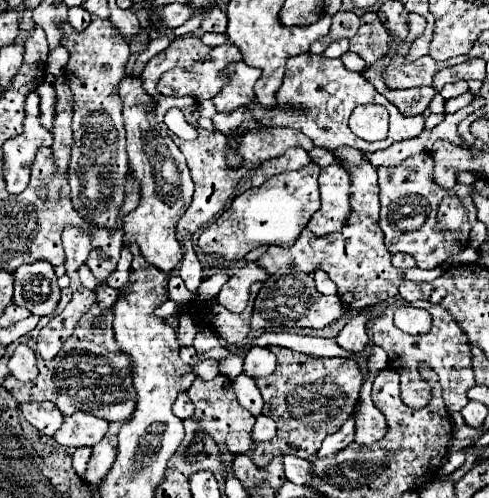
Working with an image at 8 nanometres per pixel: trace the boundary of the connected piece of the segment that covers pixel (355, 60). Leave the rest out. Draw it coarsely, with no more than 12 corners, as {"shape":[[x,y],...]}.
{"shape":[[353,52],[343,54],[347,70],[363,72],[365,60]]}

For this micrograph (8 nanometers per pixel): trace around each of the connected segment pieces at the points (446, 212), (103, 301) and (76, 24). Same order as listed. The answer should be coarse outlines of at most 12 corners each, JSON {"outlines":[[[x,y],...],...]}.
{"outlines":[[[445,198],[437,228],[457,230],[467,222],[467,210],[457,198]],[[111,286],[97,290],[99,308],[111,310],[119,290]],[[81,6],[69,8],[67,22],[75,30],[89,26],[91,14]]]}

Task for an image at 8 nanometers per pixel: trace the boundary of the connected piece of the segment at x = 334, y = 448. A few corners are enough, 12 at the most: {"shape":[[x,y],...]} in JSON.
{"shape":[[355,414],[323,440],[317,456],[343,450],[355,438]]}

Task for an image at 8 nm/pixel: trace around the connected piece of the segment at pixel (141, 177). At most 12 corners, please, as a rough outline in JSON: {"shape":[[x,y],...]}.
{"shape":[[141,78],[119,84],[127,156],[141,184],[125,242],[169,274],[191,204],[185,158]]}

